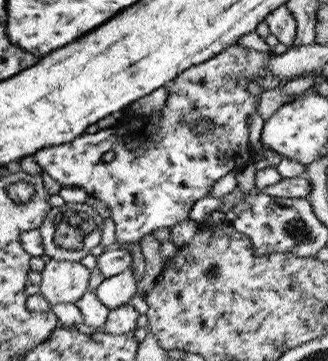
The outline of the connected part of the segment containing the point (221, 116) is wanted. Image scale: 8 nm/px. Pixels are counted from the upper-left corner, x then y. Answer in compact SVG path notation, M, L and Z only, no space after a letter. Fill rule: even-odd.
M234 44L214 58L181 72L172 82L163 86L167 89L167 100L158 113L154 112L161 115L161 120L158 120L157 136L149 136L149 142L141 142L141 136L133 136L131 132L127 134L127 140L123 140L121 128L115 124L106 129L87 131L65 144L40 148L32 154L34 161L61 187L85 190L89 196L105 202L114 220L118 242L139 242L140 238L151 235L157 228L170 229L174 224L189 219L192 204L205 197L221 178L252 163L248 139L251 133L249 117L257 113L259 98L251 96L247 86L250 82L257 82L263 92L282 86L281 80L269 74L265 68L274 56L273 53L255 52ZM203 119L210 121L212 127L196 133L194 126ZM105 151L114 152L109 164L105 163L102 156Z

